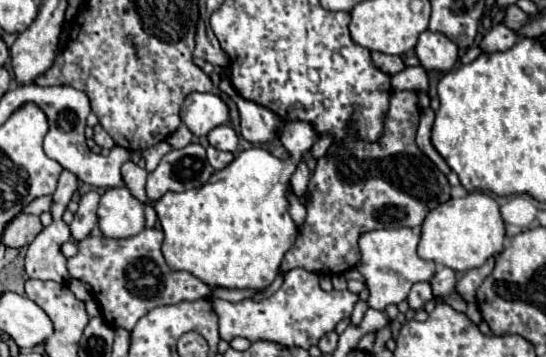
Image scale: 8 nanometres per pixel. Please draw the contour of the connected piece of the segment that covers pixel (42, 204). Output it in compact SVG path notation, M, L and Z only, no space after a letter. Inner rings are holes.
M43 196L43 198L37 198L37 200L33 200L31 204L27 204L25 208L23 208L23 212L25 214L41 214L41 212L47 212L49 210L49 206L51 206L51 198L49 196Z

